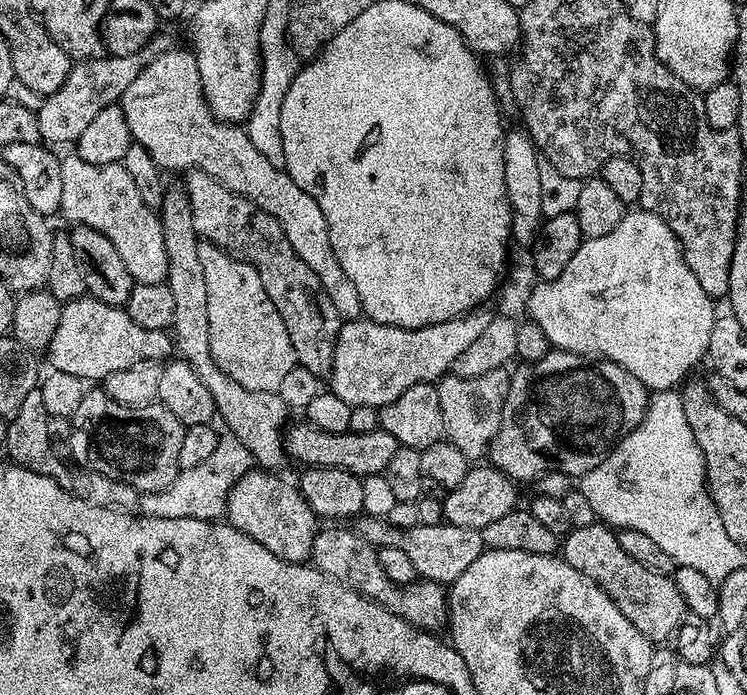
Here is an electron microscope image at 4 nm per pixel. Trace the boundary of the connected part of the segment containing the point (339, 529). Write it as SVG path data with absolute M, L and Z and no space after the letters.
M328 526L317 533L312 547L310 557L311 563L319 572L326 574L330 578L334 578L338 582L342 582L350 590L359 592L361 596L368 596L374 602L378 602L386 610L390 610L394 614L398 614L398 618L402 618L407 624L412 624L416 628L422 628L425 632L433 634L439 633L448 622L448 594L443 584L435 584L433 580L421 580L417 578L413 584L399 584L393 582L384 571L376 557L377 549L372 547L370 542L366 542L348 526Z

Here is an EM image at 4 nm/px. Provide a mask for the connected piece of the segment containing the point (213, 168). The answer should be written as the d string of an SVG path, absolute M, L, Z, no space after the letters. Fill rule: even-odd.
M176 46L171 52L164 52L158 58L154 58L138 74L138 78L134 78L130 86L126 86L126 94L118 103L122 114L126 114L126 124L130 126L133 141L145 147L159 169L169 168L172 172L181 171L180 173L185 170L205 172L213 176L215 180L220 180L222 186L234 190L234 194L266 210L266 214L273 216L282 226L286 238L290 238L290 246L298 250L298 258L302 258L302 262L306 262L306 266L310 266L310 270L318 274L318 282L326 298L334 302L334 310L338 310L338 314L344 320L361 319L358 290L354 290L354 282L346 278L346 270L338 266L334 246L330 246L330 230L326 226L326 214L322 214L322 206L318 206L318 202L314 202L314 198L310 198L310 194L302 190L302 186L298 186L298 182L294 182L294 178L290 178L288 172L271 165L269 159L254 148L240 124L229 124L217 120L216 115L208 108L202 90L202 78L198 78L198 62L191 51L184 49L183 52L180 46Z

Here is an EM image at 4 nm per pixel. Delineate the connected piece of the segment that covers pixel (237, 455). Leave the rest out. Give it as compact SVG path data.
M220 447L202 462L202 466L194 466L194 470L180 469L178 478L170 482L170 486L164 492L145 492L140 497L139 511L150 518L194 518L195 520L219 521L225 515L228 507L228 495L246 473L253 471L254 461L250 453L243 450L236 452L227 452L227 447Z

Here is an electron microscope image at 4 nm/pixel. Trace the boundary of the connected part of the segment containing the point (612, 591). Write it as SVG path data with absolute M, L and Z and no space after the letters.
M597 522L590 526L573 528L562 540L562 555L578 574L590 578L605 594L638 626L638 630L646 639L659 642L675 633L676 627L683 622L686 609L682 602L682 594L678 594L678 586L672 576L653 574L645 570L639 562L634 562L630 554L618 546L616 532L609 525Z

